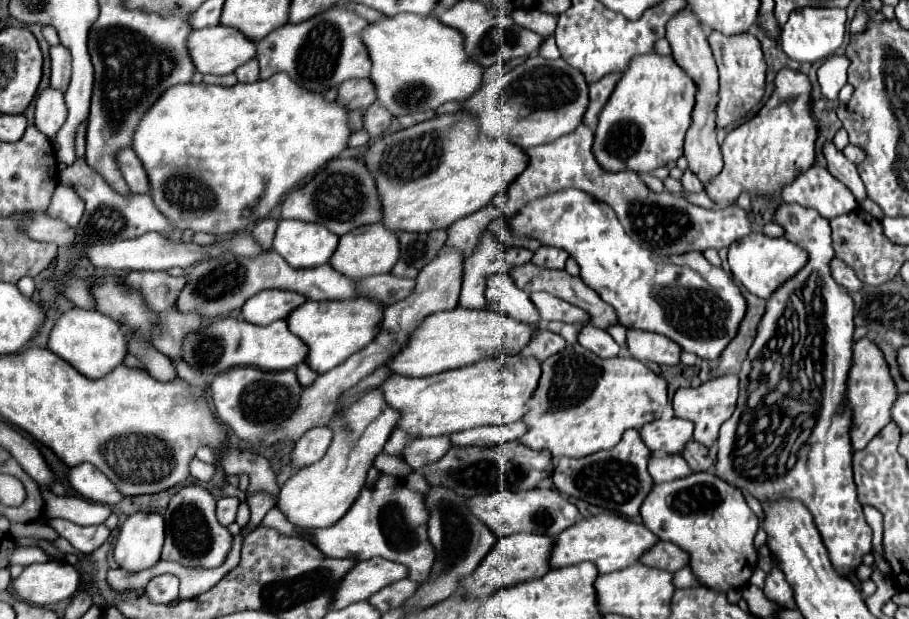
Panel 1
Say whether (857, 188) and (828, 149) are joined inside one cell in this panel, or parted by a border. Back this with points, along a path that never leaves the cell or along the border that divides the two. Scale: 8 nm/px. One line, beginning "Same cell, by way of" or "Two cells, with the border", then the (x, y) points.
Same cell, by way of (844, 171)

